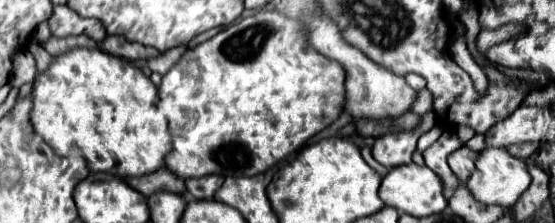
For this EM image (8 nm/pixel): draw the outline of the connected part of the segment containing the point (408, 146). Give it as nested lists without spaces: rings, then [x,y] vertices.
[[[426,113],[422,115],[422,125],[414,131],[402,131],[402,133],[388,133],[376,139],[374,147],[372,147],[372,155],[374,159],[384,165],[386,169],[404,165],[412,161],[412,153],[416,151],[416,141],[422,133],[430,131],[436,125],[436,117],[434,113]]]

